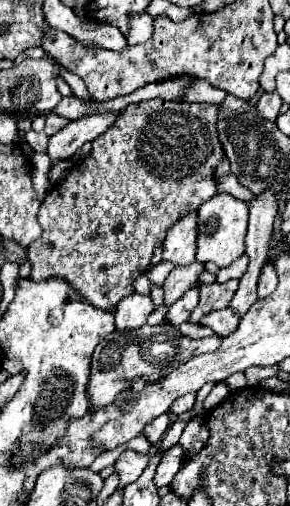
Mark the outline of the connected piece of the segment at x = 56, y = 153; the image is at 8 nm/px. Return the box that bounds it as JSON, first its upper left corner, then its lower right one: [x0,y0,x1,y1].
[47,113,117,161]

